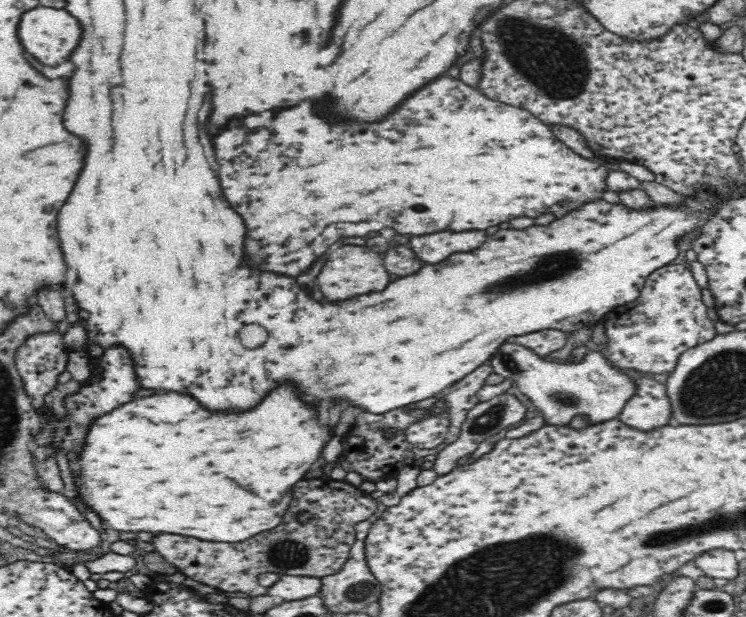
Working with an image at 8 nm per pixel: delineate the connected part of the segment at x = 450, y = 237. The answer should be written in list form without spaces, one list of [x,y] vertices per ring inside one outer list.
[[[434,232],[428,236],[414,236],[410,238],[412,250],[418,254],[420,260],[428,264],[436,264],[446,260],[454,252],[470,252],[484,244],[486,232]]]

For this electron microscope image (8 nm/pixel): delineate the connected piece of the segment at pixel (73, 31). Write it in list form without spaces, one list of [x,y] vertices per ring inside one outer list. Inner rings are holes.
[[[36,7],[23,12],[16,35],[24,52],[32,54],[36,60],[40,60],[46,66],[60,66],[62,62],[68,60],[66,56],[70,56],[70,52],[78,46],[82,30],[80,30],[80,22],[72,18],[66,10]]]

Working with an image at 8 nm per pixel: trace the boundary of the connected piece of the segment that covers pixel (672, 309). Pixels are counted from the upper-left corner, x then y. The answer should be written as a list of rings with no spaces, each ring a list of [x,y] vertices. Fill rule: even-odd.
[[[667,264],[652,272],[636,300],[604,314],[600,321],[604,323],[607,342],[598,344],[598,352],[618,371],[670,374],[684,352],[714,340],[718,334],[715,321],[708,316],[709,307],[703,301],[701,289],[682,264]]]

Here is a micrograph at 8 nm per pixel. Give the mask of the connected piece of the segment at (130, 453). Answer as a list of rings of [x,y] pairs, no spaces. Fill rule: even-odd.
[[[280,384],[280,388],[272,390],[272,394],[266,396],[256,408],[250,408],[244,412],[208,412],[196,398],[192,398],[188,394],[178,394],[178,392],[170,392],[166,396],[156,394],[156,396],[148,396],[142,400],[132,400],[132,402],[116,408],[114,412],[100,416],[100,420],[96,420],[90,426],[86,448],[78,456],[80,478],[84,482],[84,486],[78,484],[78,488],[80,488],[78,492],[84,498],[84,502],[100,518],[104,518],[114,530],[120,530],[120,532],[152,532],[152,534],[154,532],[168,532],[168,534],[210,540],[210,542],[242,542],[242,540],[256,536],[264,530],[272,530],[282,522],[282,516],[286,514],[286,508],[292,500],[292,492],[286,492],[286,490],[290,490],[300,480],[300,476],[304,476],[312,468],[312,464],[316,464],[316,460],[322,456],[322,450],[330,438],[332,438],[330,426],[322,426],[322,422],[318,418],[318,410],[308,406],[296,394],[296,388],[292,384]]]

